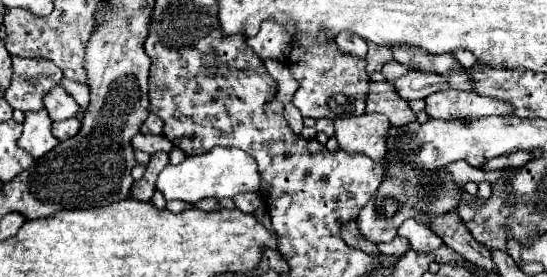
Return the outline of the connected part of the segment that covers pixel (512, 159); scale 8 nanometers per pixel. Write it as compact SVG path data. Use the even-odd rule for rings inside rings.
M517 151L517 153L513 153L513 155L501 155L501 157L493 157L493 159L489 159L485 165L483 165L483 169L497 169L497 167L521 167L521 165L525 165L527 161L531 159L531 153L529 151Z

